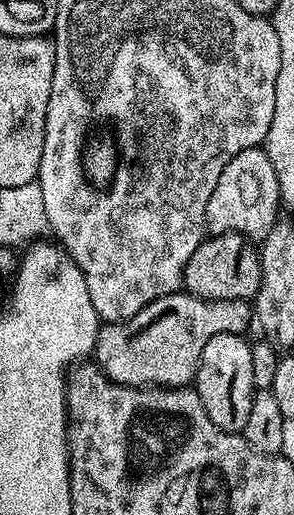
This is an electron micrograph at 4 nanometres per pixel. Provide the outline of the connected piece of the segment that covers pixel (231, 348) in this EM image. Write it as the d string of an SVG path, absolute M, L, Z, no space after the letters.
M240 334L212 336L212 340L204 344L204 352L198 365L196 389L200 400L204 400L204 409L207 410L212 424L216 424L216 428L227 430L229 434L242 431L254 399L251 343L245 342L246 340Z

